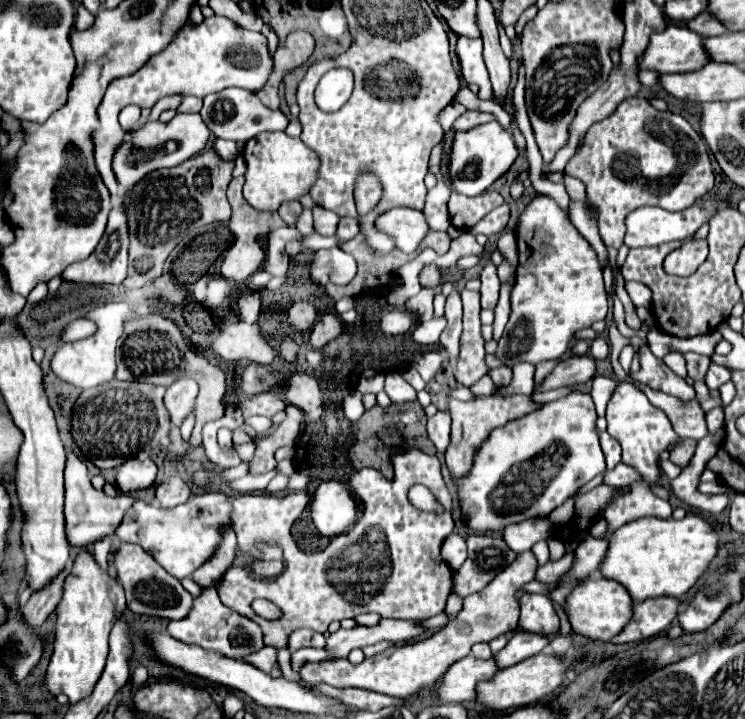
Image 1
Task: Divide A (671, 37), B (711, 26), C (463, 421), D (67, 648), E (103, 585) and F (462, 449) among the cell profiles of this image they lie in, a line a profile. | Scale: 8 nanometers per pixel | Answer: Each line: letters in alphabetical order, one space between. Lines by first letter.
A
B
C F
D E

